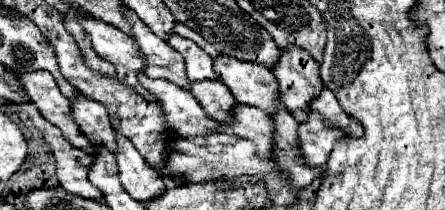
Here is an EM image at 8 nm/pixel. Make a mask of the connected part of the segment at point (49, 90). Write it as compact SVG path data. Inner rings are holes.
M18 72L18 78L22 80L24 90L28 92L30 100L36 104L40 114L58 126L64 136L70 140L72 146L92 154L92 148L88 148L88 138L80 132L76 120L72 120L72 110L68 108L70 100L62 96L56 80L50 72Z

